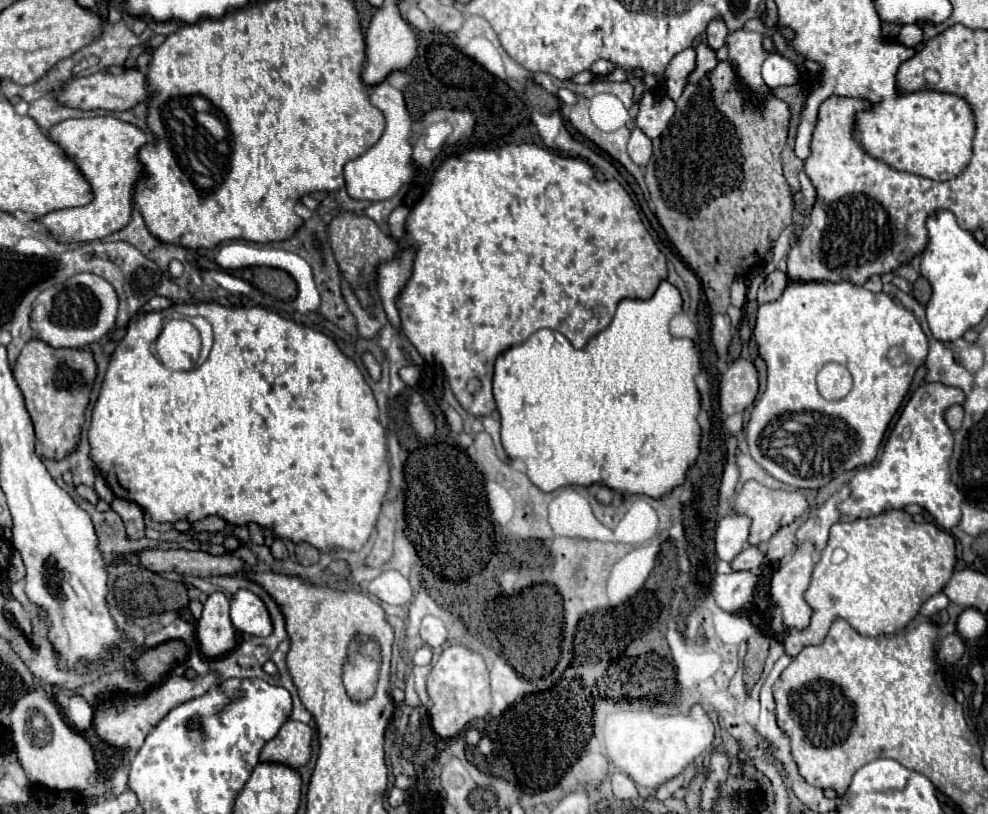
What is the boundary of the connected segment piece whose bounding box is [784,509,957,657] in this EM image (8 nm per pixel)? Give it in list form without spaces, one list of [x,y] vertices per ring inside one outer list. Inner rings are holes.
[[[904,509],[868,519],[838,521],[830,529],[828,545],[814,565],[810,587],[804,593],[812,607],[810,625],[804,631],[788,629],[786,653],[796,657],[806,645],[822,643],[838,617],[866,637],[904,629],[920,613],[922,603],[944,589],[956,561],[954,537],[934,523],[916,523]]]

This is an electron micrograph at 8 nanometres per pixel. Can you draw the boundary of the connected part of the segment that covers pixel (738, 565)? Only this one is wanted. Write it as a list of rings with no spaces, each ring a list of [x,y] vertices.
[[[746,545],[744,551],[740,555],[736,555],[736,559],[732,561],[732,569],[736,571],[744,571],[744,569],[756,569],[766,561],[766,553],[760,547],[752,547]]]

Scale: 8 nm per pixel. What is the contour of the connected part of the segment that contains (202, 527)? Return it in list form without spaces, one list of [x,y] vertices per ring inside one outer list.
[[[208,516],[203,520],[194,521],[192,523],[192,531],[194,532],[208,532],[214,533],[212,531],[218,532],[225,529],[227,523],[218,516]]]

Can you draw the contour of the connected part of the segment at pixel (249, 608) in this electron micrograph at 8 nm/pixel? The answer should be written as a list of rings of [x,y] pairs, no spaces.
[[[238,589],[230,601],[232,625],[254,637],[268,637],[272,633],[272,619],[264,601],[250,589]]]

